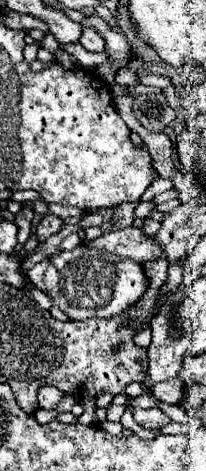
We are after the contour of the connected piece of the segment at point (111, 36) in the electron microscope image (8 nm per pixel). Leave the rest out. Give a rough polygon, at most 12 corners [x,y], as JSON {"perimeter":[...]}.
{"perimeter":[[99,16],[83,26],[97,26],[107,40],[109,60],[95,72],[111,84],[131,60],[127,38],[111,30]]}

